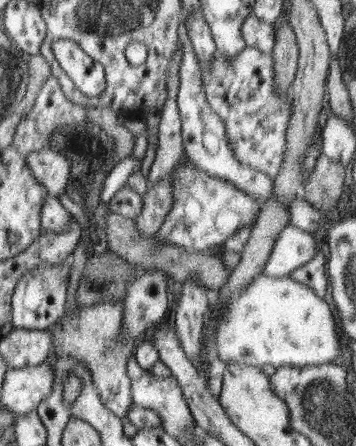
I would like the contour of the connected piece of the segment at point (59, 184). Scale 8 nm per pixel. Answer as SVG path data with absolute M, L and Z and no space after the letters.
M48 148L28 154L26 163L50 195L58 197L68 191L72 162L66 155Z

